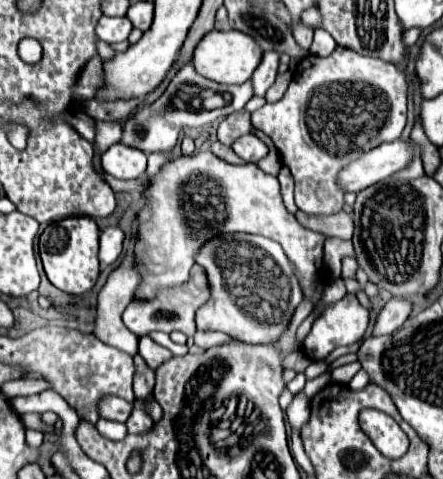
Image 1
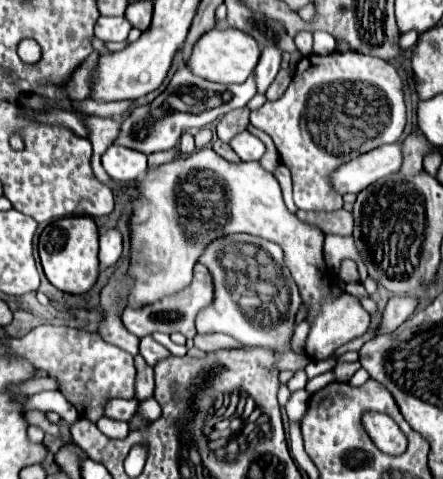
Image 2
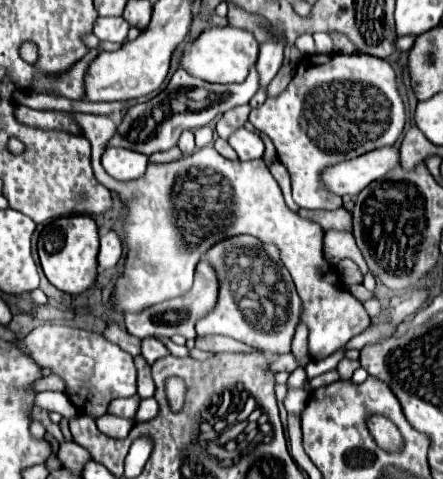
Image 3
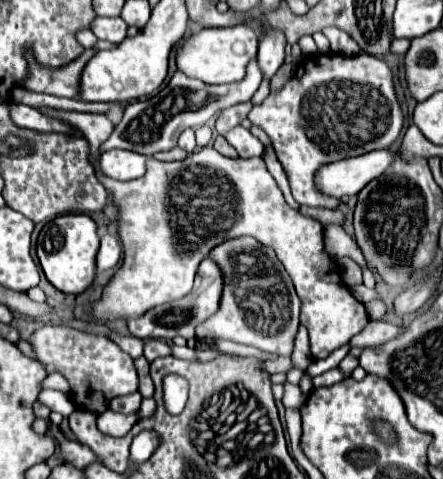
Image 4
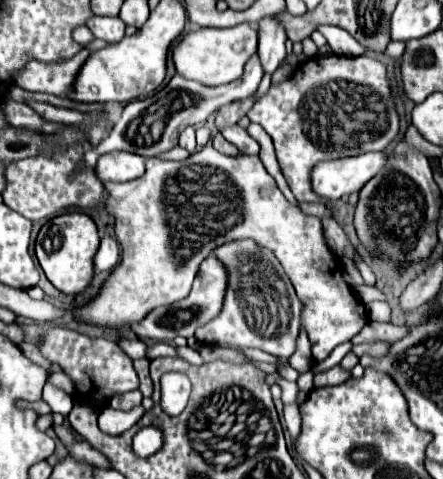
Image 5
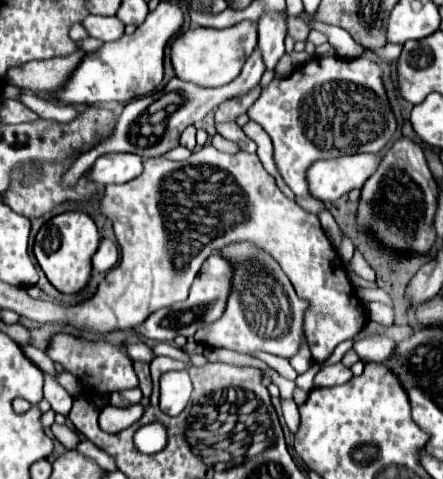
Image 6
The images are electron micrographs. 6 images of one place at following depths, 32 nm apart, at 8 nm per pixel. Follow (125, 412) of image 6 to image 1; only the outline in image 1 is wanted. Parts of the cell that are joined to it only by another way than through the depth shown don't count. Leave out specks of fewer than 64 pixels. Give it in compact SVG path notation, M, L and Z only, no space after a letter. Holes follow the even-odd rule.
M100 418L96 422L96 428L108 440L124 440L126 438L126 424L122 424L122 422L114 422L114 420Z

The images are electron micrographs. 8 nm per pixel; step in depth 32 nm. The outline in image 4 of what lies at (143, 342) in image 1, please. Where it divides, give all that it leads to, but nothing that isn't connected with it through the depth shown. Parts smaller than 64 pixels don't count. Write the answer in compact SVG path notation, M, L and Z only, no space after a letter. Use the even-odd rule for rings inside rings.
M148 340L144 346L144 356L148 362L160 358L160 356L170 356L172 348L164 340Z

